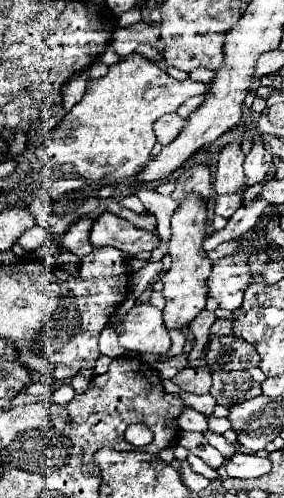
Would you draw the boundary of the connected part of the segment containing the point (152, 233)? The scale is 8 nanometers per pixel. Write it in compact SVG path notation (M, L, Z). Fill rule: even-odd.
M102 212L92 226L92 246L114 246L128 256L144 250L154 250L160 246L160 236L156 230L136 228L130 220L120 218L112 212Z

